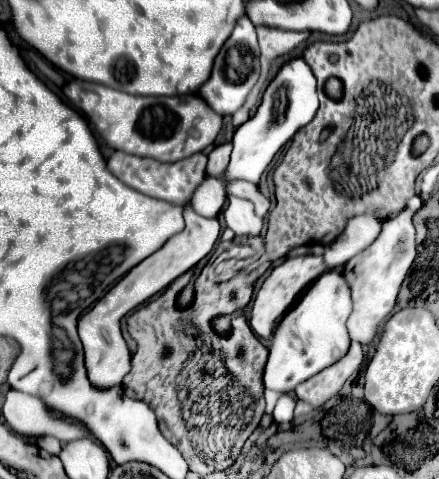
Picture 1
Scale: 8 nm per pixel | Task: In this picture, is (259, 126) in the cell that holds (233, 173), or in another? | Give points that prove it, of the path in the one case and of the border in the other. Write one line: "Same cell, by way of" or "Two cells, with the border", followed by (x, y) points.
Same cell, by way of (238, 168)

